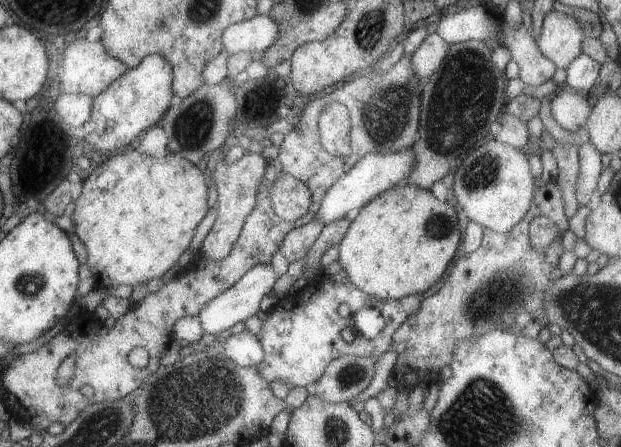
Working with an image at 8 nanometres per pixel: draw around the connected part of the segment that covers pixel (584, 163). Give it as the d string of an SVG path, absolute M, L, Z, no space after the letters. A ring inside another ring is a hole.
M590 143L579 145L578 180L576 180L576 200L579 205L588 204L596 188L598 176L603 170L600 152Z

